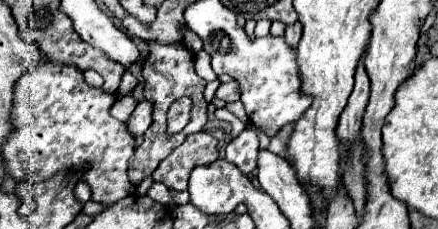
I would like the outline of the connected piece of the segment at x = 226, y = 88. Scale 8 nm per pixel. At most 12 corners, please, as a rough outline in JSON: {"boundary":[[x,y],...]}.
{"boundary":[[236,81],[222,83],[216,97],[230,103],[240,99]]}

